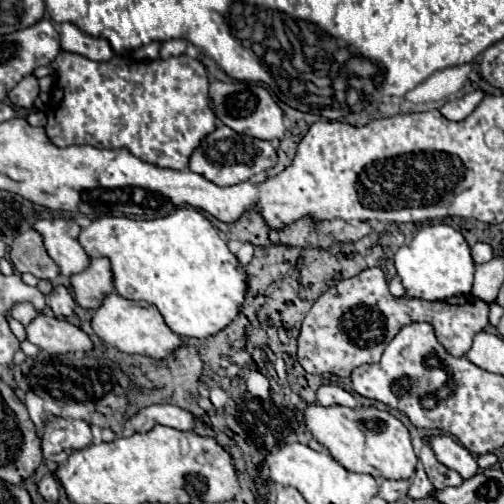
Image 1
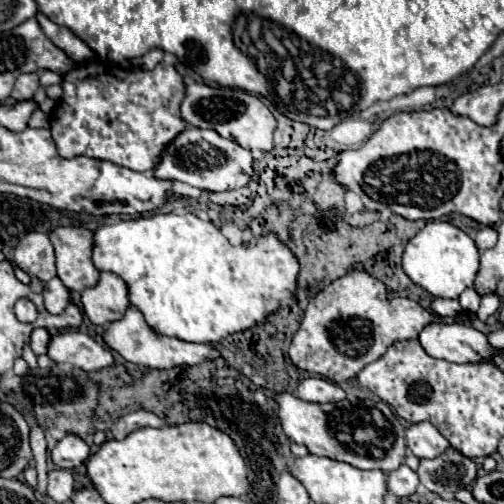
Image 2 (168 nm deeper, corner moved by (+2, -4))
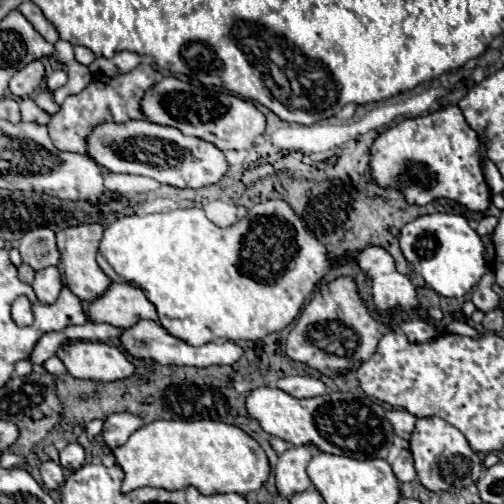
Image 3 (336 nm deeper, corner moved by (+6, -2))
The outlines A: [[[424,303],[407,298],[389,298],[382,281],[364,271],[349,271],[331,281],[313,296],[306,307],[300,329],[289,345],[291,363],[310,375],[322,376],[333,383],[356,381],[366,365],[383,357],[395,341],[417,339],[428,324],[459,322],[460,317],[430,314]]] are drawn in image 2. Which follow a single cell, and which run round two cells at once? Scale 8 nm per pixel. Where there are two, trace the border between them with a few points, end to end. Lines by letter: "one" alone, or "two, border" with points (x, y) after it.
A: one

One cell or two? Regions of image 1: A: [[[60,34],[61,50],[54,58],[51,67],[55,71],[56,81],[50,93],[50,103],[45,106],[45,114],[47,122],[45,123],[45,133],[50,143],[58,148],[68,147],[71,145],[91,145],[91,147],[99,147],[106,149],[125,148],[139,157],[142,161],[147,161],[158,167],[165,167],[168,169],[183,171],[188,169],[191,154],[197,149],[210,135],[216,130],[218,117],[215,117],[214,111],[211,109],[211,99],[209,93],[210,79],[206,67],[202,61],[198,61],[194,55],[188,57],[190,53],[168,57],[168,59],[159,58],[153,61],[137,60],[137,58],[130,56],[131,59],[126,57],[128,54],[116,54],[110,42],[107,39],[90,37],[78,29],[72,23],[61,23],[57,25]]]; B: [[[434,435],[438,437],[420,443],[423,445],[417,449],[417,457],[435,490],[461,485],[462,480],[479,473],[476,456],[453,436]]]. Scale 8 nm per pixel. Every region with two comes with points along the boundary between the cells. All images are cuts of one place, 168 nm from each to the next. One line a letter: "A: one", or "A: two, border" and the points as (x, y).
A: two, border (61, 49), (64, 48), (77, 52), (98, 61), (108, 60), (116, 54)
B: two, border (426, 440), (434, 455), (446, 466), (455, 470), (463, 479)

